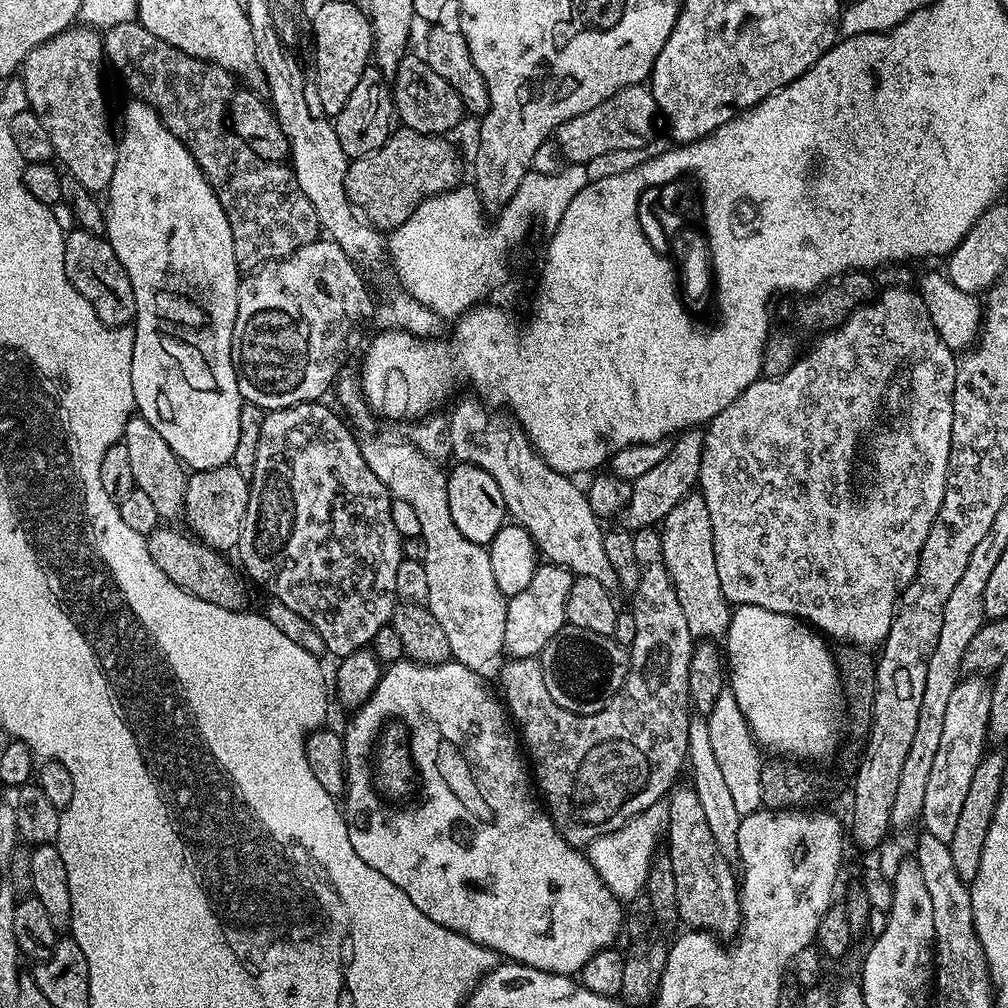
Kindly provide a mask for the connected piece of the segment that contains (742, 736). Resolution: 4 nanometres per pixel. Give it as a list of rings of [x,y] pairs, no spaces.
[[[726,686],[722,694],[718,694],[718,702],[714,702],[714,710],[706,717],[710,726],[710,743],[714,745],[714,754],[718,758],[718,766],[726,781],[726,787],[734,801],[734,806],[740,816],[749,816],[751,812],[759,812],[763,803],[762,782],[760,769],[762,761],[761,749],[758,747],[748,719],[742,714],[731,687]]]

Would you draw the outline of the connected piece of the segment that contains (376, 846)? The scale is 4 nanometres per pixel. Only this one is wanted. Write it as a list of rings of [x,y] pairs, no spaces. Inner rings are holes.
[[[400,658],[393,668],[383,669],[371,698],[351,713],[352,721],[349,722],[348,729],[343,729],[342,732],[345,787],[342,811],[348,827],[350,846],[354,846],[354,854],[358,854],[358,858],[374,866],[374,870],[386,874],[386,878],[390,878],[390,882],[394,882],[394,886],[398,886],[398,890],[402,890],[402,894],[406,894],[406,898],[410,898],[410,902],[414,902],[414,906],[418,906],[426,918],[434,918],[438,926],[446,926],[492,949],[497,957],[505,961],[525,964],[559,976],[572,976],[579,973],[586,962],[590,962],[595,952],[611,948],[617,943],[616,935],[621,935],[626,912],[621,901],[602,882],[587,855],[577,845],[568,844],[566,838],[562,838],[545,805],[538,802],[534,780],[521,741],[514,731],[513,721],[502,707],[501,697],[484,685],[484,679],[481,673],[455,662],[416,664],[413,660]]]

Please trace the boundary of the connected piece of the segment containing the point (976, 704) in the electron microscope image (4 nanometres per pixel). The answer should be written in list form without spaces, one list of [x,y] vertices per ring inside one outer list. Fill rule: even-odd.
[[[980,674],[962,678],[954,686],[954,694],[950,694],[950,703],[946,705],[946,719],[942,722],[942,742],[938,742],[938,754],[934,754],[934,766],[930,769],[929,780],[926,781],[926,795],[920,815],[923,827],[929,832],[950,834],[954,826],[958,826],[966,793],[970,791],[970,778],[974,778],[974,770],[984,757],[989,743],[991,697],[992,685]]]

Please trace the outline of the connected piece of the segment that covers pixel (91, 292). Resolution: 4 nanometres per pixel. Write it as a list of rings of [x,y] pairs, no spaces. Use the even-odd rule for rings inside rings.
[[[78,223],[60,230],[60,253],[69,278],[82,289],[103,317],[120,318],[129,311],[132,295],[126,286],[122,266],[100,232]]]

